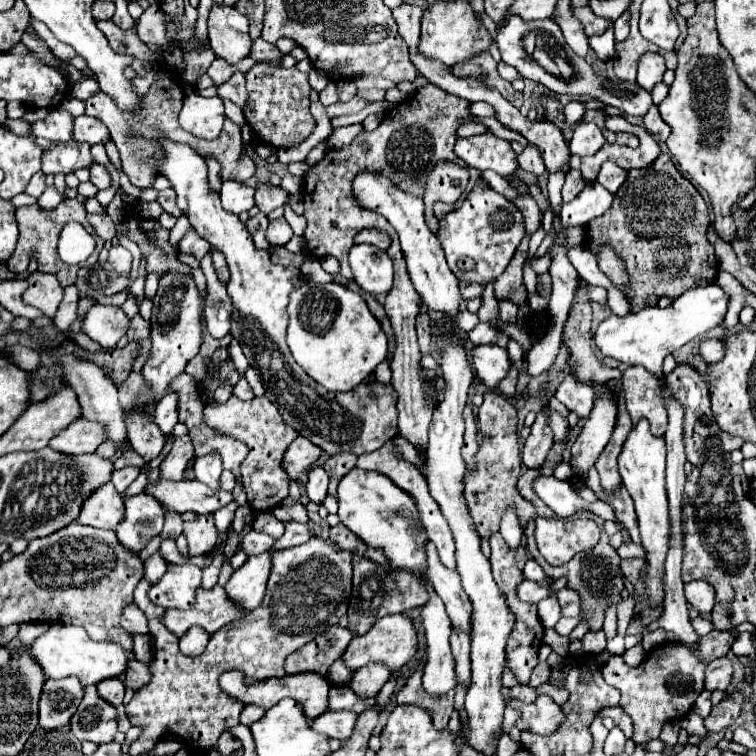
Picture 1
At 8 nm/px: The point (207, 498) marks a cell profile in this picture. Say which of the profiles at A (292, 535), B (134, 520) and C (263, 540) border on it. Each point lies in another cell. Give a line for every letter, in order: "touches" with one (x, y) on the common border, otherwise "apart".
A: apart
B: touches (155, 499)
C: apart

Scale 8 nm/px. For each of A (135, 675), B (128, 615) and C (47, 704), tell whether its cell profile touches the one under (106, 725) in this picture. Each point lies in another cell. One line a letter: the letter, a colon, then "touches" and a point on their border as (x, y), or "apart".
A: apart
B: apart
C: touches (77, 706)

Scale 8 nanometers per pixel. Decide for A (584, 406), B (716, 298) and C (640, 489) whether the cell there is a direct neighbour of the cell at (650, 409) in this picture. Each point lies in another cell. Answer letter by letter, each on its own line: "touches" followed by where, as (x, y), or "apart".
A: apart
B: touches (648, 371)
C: touches (649, 425)

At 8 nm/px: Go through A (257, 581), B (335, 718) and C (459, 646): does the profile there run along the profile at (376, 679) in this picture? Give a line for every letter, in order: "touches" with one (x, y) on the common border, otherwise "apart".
A: apart
B: apart
C: apart

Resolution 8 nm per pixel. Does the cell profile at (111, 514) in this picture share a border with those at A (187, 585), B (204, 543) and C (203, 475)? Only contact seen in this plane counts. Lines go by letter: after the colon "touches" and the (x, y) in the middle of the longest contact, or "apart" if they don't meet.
A: apart
B: apart
C: apart

